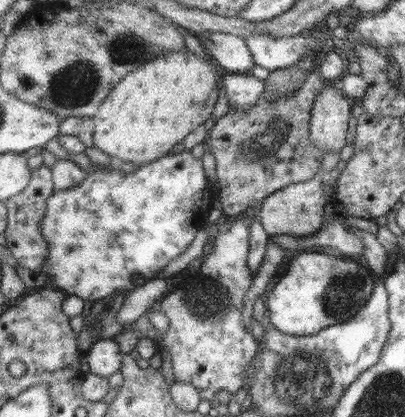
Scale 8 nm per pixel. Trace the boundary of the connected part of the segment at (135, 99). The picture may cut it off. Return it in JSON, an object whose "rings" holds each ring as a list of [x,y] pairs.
{"rings":[[[186,48],[181,51],[168,51],[165,55],[159,55],[135,67],[115,83],[99,104],[97,112],[91,117],[93,147],[99,148],[105,155],[119,162],[132,162],[138,167],[169,154],[175,144],[183,142],[186,134],[212,116],[213,106],[219,96],[217,87],[219,69],[221,68],[211,60],[203,61],[201,57],[192,54]]]}

